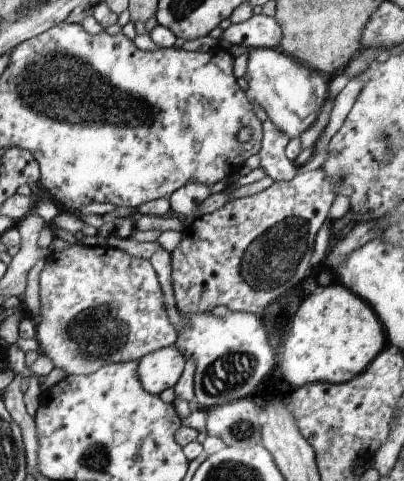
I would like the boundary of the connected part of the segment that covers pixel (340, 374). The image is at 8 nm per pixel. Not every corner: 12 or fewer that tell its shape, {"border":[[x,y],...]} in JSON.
{"border":[[338,281],[303,300],[278,368],[348,382],[388,346]]}

